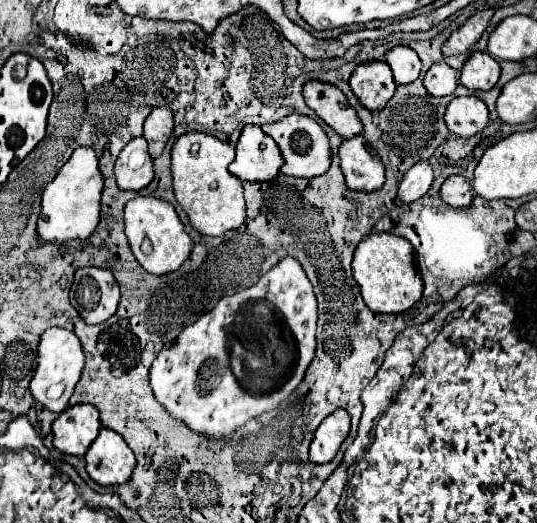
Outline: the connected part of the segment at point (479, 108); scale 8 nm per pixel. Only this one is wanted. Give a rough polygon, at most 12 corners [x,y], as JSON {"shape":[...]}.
{"shape":[[477,96],[449,102],[445,124],[451,134],[471,138],[489,122]]}

